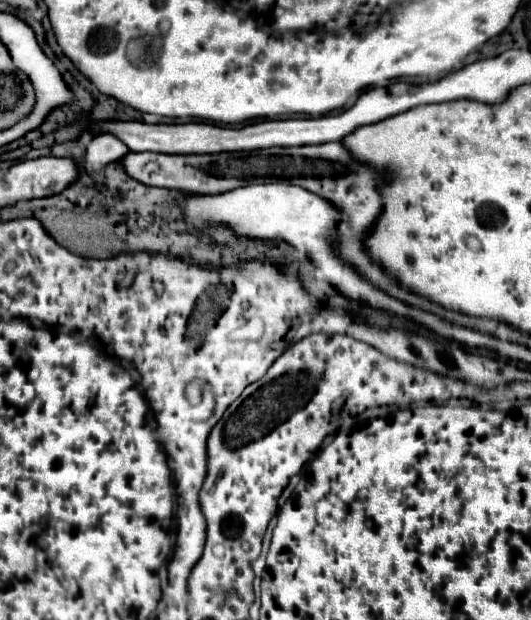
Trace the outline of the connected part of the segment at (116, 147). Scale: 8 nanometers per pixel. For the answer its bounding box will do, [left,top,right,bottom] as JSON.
[87,135,127,173]

